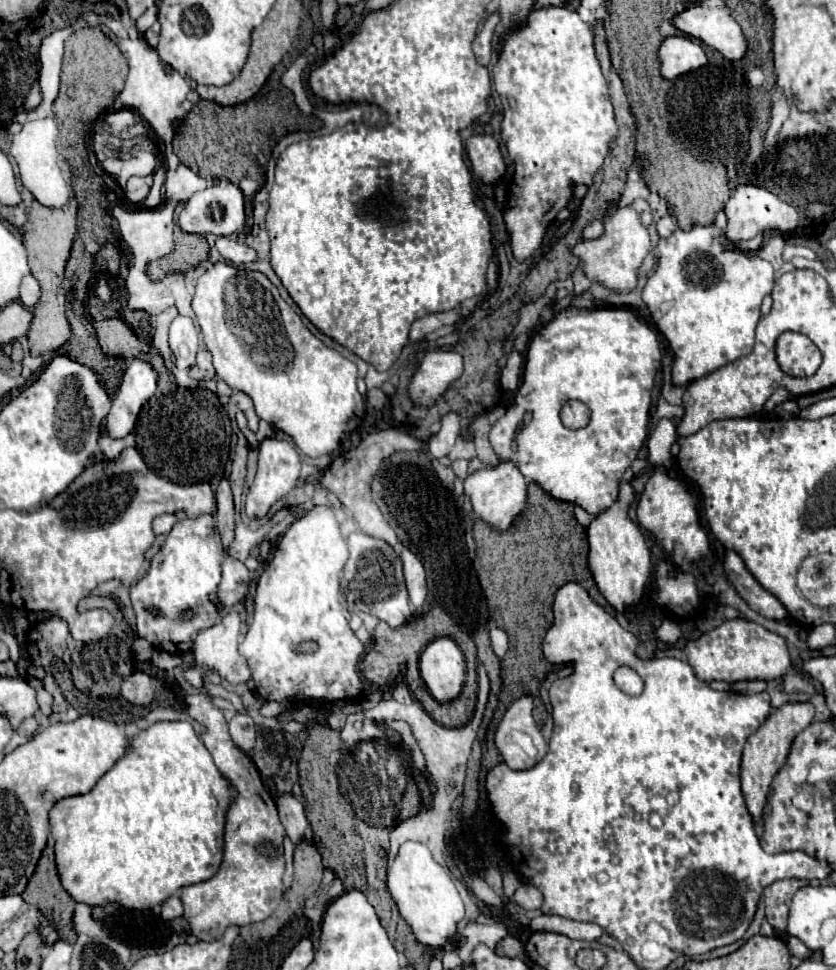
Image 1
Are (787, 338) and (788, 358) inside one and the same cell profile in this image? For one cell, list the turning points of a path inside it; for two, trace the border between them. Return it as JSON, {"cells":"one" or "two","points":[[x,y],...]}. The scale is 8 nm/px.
{"cells":"one","points":[[782,354]]}

